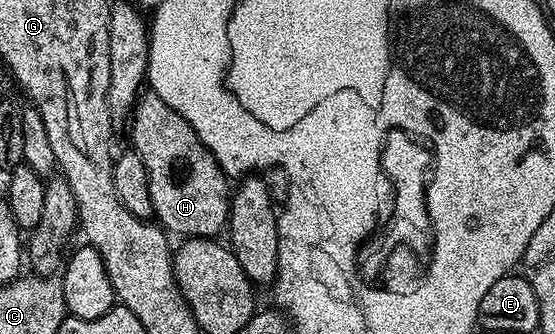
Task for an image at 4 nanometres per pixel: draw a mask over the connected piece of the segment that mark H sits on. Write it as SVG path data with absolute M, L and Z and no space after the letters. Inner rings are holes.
M149 90L138 97L133 112L128 117L130 124L129 147L144 162L148 174L148 194L152 198L157 223L167 233L191 237L217 237L217 232L227 227L230 218L231 185L226 185L228 176L219 166L216 158L203 148L197 138L191 144L181 144L178 136L194 136L192 126ZM178 152L186 173L178 180Z

